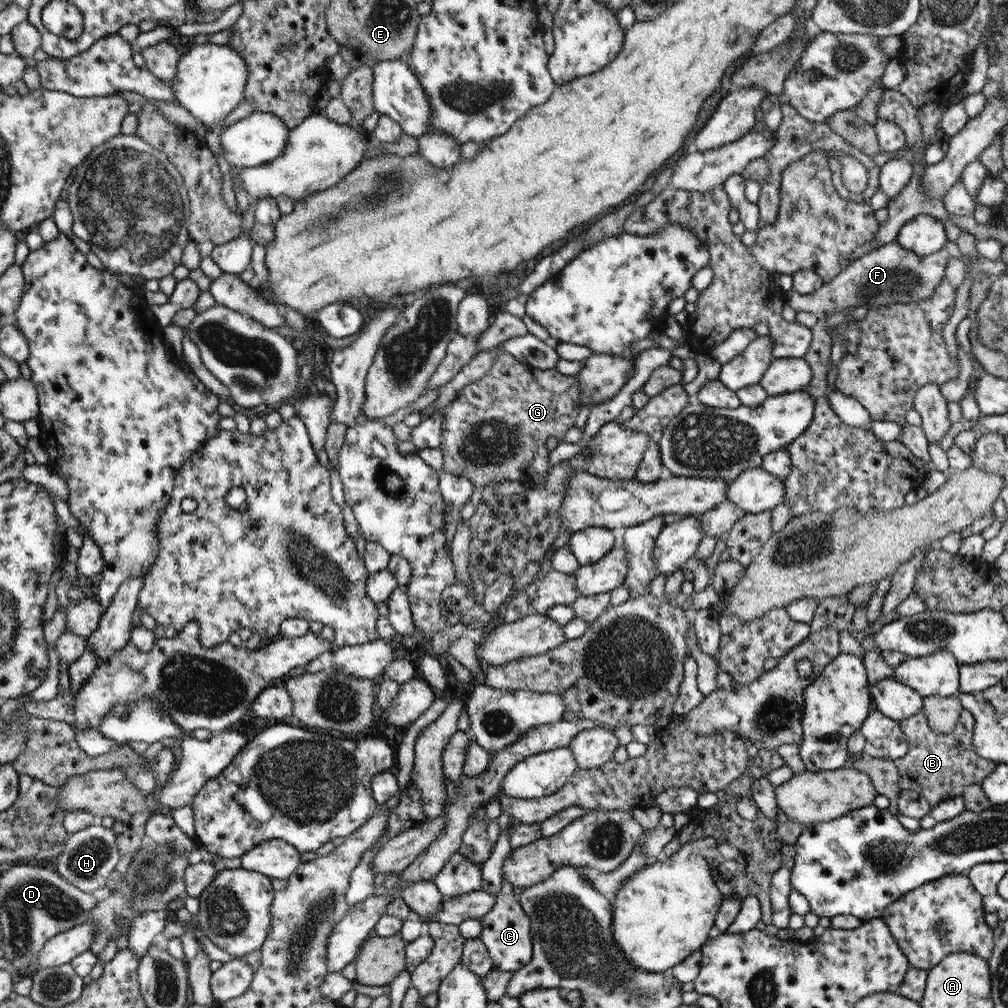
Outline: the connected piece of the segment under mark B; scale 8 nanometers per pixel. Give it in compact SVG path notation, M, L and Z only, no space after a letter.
M920 709L914 716L899 722L902 732L908 737L908 754L895 760L900 772L900 788L912 789L930 802L932 809L938 802L961 798L964 789L970 785L982 785L997 763L986 761L976 754L973 744L973 716L963 709L954 731L936 733L930 729L924 711Z

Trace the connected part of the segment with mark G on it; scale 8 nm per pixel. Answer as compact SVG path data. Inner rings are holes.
M500 349L498 357L494 359L494 365L490 367L490 370L486 371L486 374L476 382L470 383L468 389L463 389L449 405L449 411L446 411L443 416L442 424L442 445L439 447L442 450L443 466L442 470L453 476L460 476L470 480L476 489L481 489L483 486L488 486L492 482L504 482L504 481L520 481L528 485L531 478L537 475L544 475L548 470L548 456L550 454L546 447L546 442L550 437L559 439L559 443L564 442L563 437L565 433L575 425L577 414L579 413L579 407L576 407L576 402L579 402L578 394L578 378L576 375L564 375L561 374L556 368L554 369L538 369L538 367L532 367L524 361L518 360L516 357L508 354L504 349Z

